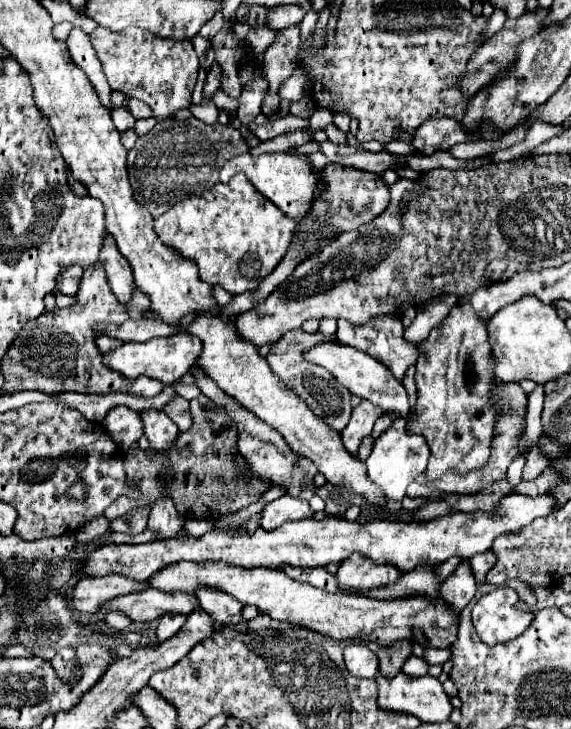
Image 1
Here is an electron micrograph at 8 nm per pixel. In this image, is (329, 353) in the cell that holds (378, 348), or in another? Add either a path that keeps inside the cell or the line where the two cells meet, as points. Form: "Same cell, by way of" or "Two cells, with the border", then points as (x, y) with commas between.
Two cells, with the border (338, 343), (358, 348), (361, 352), (366, 352), (369, 356), (372, 356), (372, 359), (379, 360), (386, 367)

